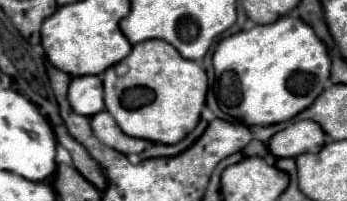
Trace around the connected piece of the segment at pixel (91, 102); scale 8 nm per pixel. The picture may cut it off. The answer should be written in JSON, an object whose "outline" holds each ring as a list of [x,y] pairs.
{"outline":[[[77,76],[69,84],[69,104],[81,116],[95,116],[103,110],[103,84],[97,76]]]}

